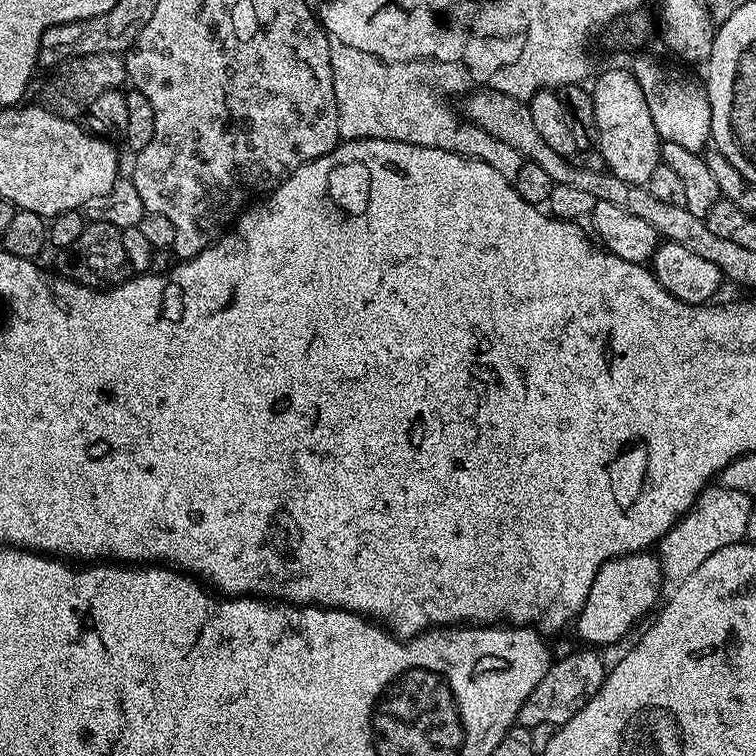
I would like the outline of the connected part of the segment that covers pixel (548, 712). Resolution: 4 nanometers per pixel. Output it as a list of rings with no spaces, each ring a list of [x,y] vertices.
[[[588,646],[581,649],[581,652],[572,652],[561,660],[553,659],[549,663],[542,682],[538,682],[534,690],[530,690],[530,698],[526,698],[526,702],[522,702],[518,710],[516,724],[519,727],[532,729],[534,726],[542,726],[542,722],[557,726],[565,724],[567,720],[574,718],[574,714],[578,714],[578,710],[582,710],[582,706],[586,706],[590,698],[594,698],[594,694],[598,694],[606,675],[606,663],[596,653],[599,651]]]

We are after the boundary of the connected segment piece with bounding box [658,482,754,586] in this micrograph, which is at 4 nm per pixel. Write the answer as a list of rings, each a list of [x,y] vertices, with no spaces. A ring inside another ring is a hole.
[[[719,482],[709,484],[692,503],[691,510],[660,539],[658,555],[665,581],[672,586],[686,582],[710,554],[722,550],[722,546],[741,543],[746,537],[746,521],[752,511],[754,500],[747,492],[730,490]]]

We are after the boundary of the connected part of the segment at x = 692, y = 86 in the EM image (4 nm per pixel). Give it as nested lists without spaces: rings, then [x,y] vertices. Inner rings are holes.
[[[636,56],[630,63],[630,71],[635,76],[642,94],[646,94],[646,106],[650,106],[650,118],[658,130],[661,141],[678,142],[678,146],[691,152],[703,153],[712,138],[710,122],[710,98],[707,87],[688,76],[683,76],[676,68],[655,60],[652,56]]]

